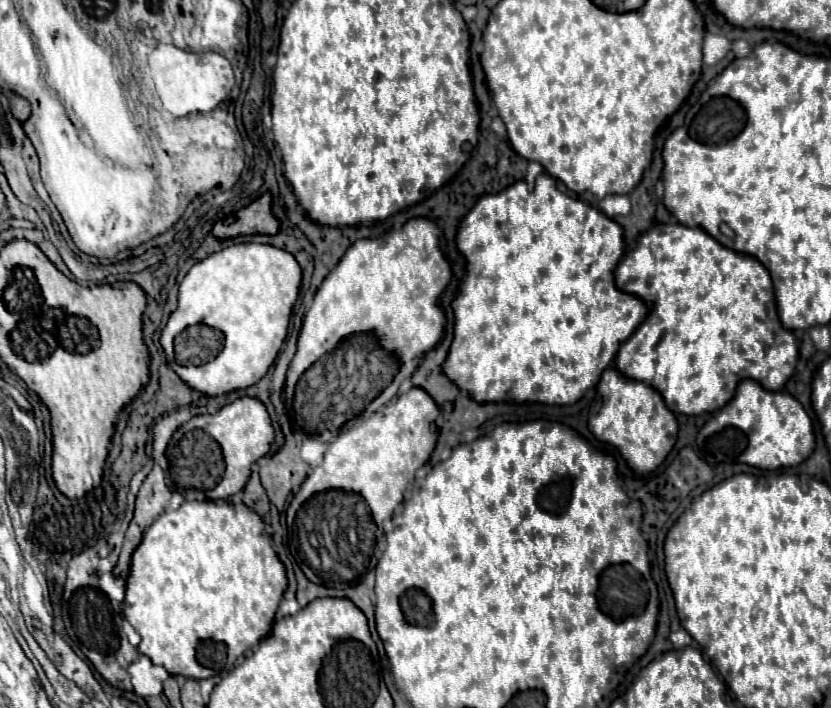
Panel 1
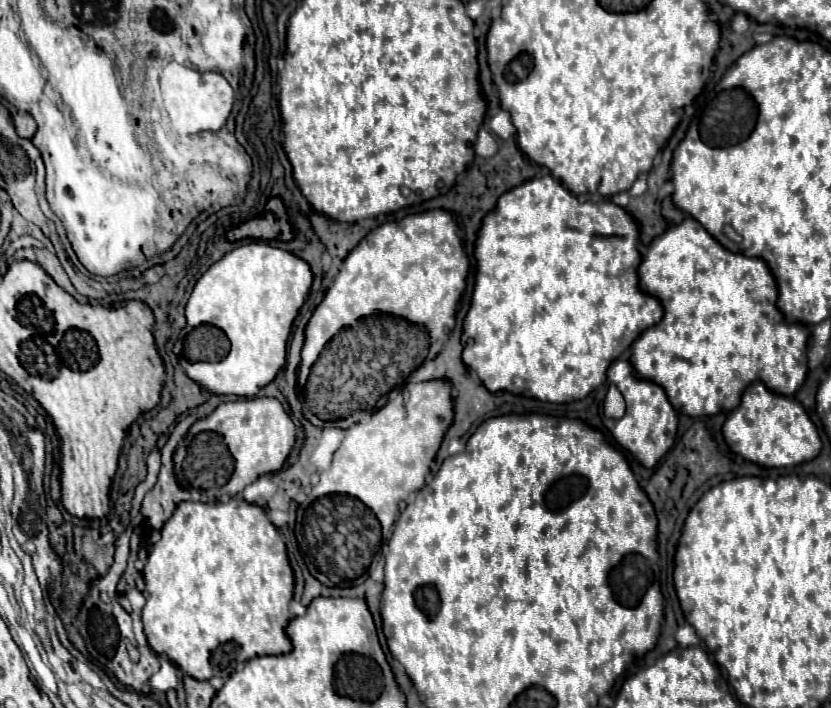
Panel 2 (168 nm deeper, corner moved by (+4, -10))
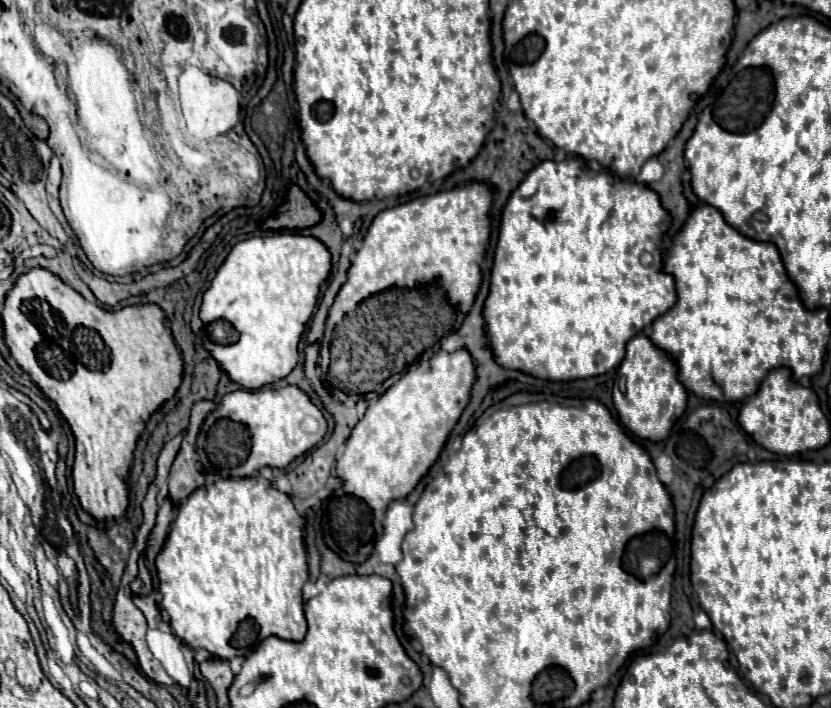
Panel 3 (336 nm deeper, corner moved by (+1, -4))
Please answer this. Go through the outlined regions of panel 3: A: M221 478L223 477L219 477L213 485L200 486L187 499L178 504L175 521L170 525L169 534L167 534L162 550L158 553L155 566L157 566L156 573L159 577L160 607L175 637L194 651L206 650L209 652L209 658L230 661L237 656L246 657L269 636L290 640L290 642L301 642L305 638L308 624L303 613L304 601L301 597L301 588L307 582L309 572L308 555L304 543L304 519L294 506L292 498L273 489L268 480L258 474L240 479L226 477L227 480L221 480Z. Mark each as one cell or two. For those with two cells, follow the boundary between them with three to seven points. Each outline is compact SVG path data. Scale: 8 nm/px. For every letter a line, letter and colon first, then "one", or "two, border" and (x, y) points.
A: one

